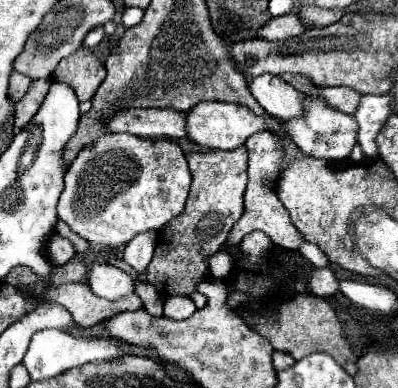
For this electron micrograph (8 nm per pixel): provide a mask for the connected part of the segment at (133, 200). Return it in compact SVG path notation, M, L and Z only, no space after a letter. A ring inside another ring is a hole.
M105 134L97 144L89 144L81 156L65 172L65 190L59 198L59 218L83 240L91 244L93 250L101 248L121 248L131 242L137 234L159 230L171 218L185 210L185 200L191 186L191 172L183 150L177 142L159 138L139 138L133 134Z

